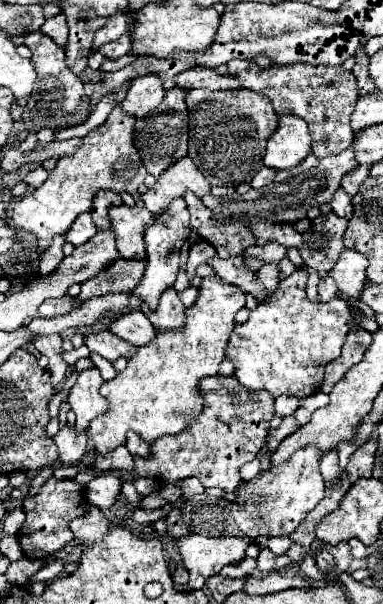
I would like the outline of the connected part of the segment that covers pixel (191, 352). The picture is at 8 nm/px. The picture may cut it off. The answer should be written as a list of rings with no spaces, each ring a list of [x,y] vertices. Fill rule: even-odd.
[[[216,275],[206,277],[200,285],[200,295],[196,303],[186,309],[186,327],[180,329],[180,333],[158,331],[156,341],[152,341],[152,345],[142,345],[136,349],[136,355],[128,359],[128,365],[122,373],[118,373],[110,381],[104,381],[104,385],[100,387],[100,395],[108,401],[108,411],[96,417],[88,429],[88,437],[94,443],[96,455],[106,455],[112,453],[116,447],[126,445],[126,431],[138,433],[146,445],[152,445],[162,435],[176,435],[190,425],[190,421],[202,411],[204,405],[204,397],[198,385],[204,377],[218,375],[218,365],[224,361],[224,351],[234,329],[234,315],[238,313],[238,309],[244,307],[244,303],[246,299],[242,291],[220,281],[220,277]]]

